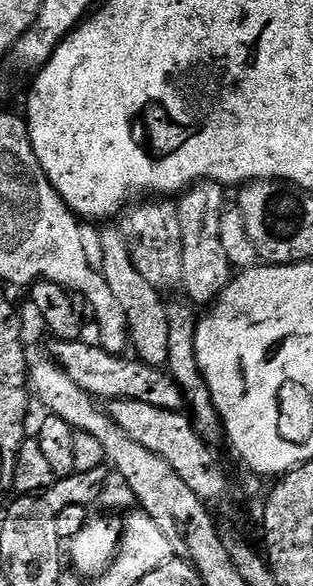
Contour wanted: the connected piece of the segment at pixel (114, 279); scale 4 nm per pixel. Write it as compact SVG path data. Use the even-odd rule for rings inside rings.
M121 229L101 231L97 237L104 248L104 264L100 272L104 280L108 280L108 288L112 288L116 300L124 304L133 353L139 362L165 367L168 360L168 302L167 299L162 299L165 298L163 291L152 288L152 284L140 276L136 264L132 264L132 256L128 256L128 244Z

